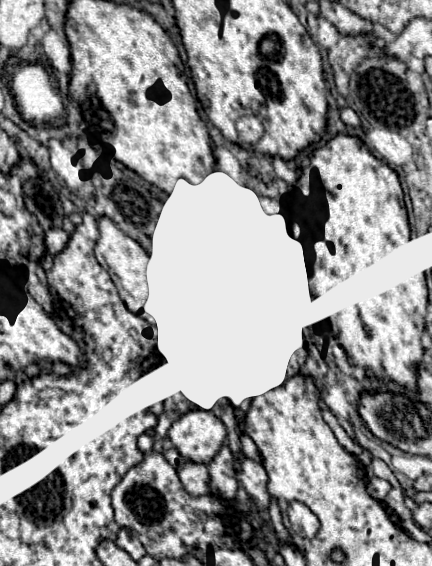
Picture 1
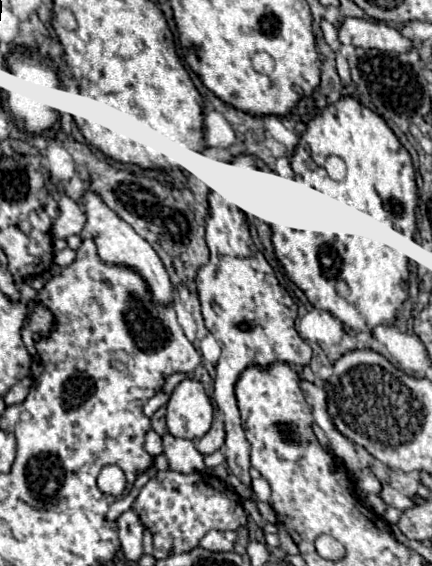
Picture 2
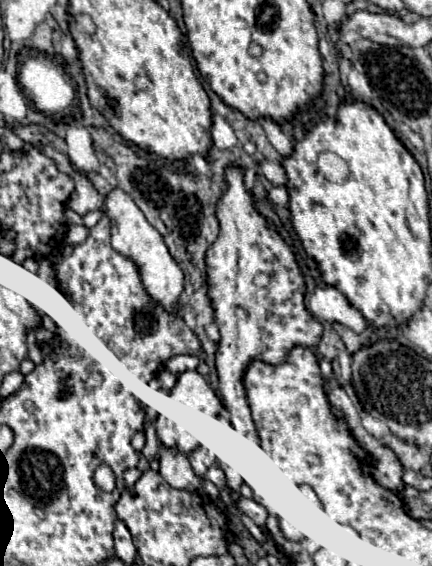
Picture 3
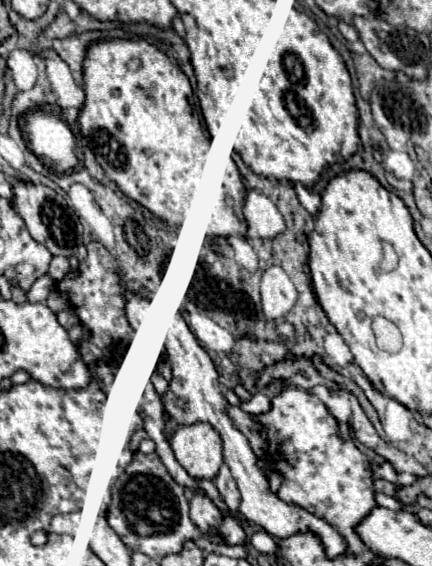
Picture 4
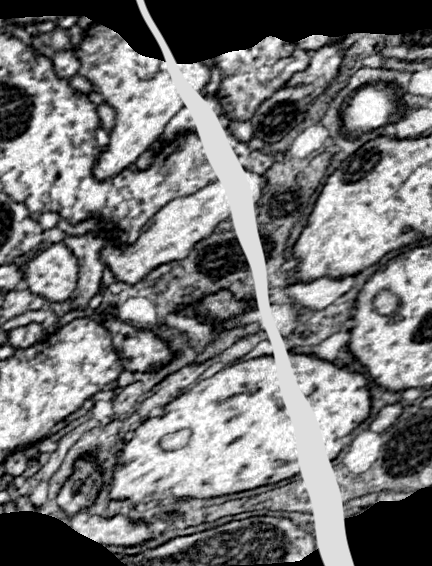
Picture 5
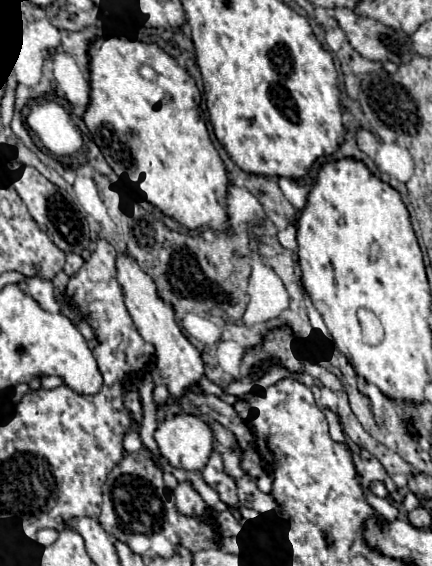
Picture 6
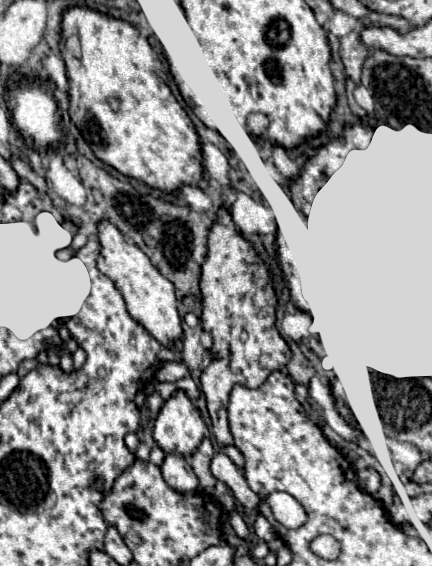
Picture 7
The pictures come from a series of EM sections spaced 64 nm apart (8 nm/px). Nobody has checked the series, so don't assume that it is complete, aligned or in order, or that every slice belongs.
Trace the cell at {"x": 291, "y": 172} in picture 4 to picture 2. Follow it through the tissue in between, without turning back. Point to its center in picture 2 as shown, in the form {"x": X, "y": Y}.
{"x": 231, "y": 0}

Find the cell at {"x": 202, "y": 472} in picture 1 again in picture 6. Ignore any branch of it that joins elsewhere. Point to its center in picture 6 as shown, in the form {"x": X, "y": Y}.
{"x": 188, "y": 502}

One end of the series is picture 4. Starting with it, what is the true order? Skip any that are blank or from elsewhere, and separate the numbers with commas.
4, 6, 5, 1, 7, 3, 2

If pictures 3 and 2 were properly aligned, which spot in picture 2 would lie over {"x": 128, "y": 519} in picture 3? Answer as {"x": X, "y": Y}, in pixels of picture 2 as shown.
{"x": 137, "y": 517}

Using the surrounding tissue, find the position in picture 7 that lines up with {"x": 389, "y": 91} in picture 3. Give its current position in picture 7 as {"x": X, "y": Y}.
{"x": 392, "y": 101}

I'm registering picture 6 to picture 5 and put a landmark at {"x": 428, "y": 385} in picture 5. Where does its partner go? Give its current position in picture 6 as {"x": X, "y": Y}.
{"x": 333, "y": 93}

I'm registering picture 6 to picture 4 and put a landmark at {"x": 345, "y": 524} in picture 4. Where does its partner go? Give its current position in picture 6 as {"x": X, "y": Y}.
{"x": 338, "y": 523}

